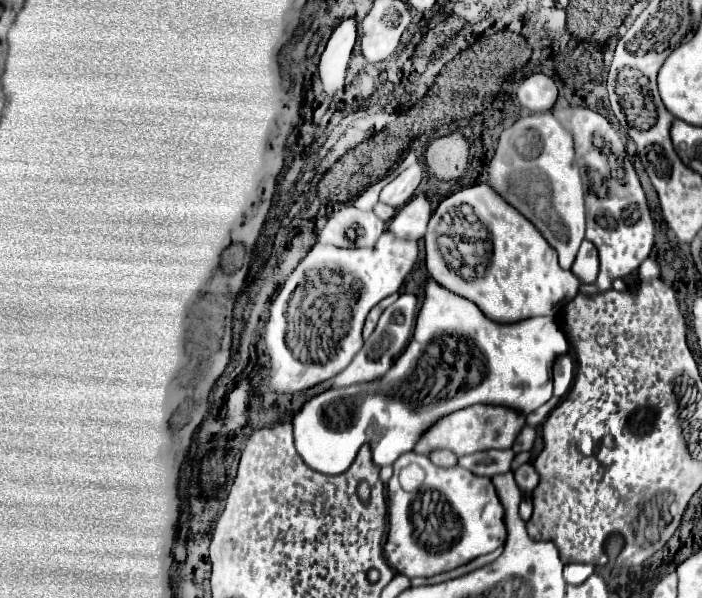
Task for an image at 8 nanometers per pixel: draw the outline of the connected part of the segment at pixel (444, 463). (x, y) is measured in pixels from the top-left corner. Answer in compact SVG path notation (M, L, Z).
M436 451L434 455L430 455L430 459L438 467L454 467L454 465L458 465L458 457L452 451Z

